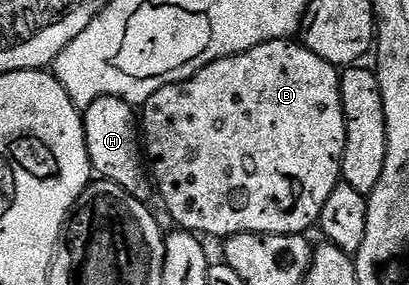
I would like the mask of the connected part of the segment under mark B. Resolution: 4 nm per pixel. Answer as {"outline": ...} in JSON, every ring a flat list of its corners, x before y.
{"outline":[[275,38,271,42,262,42,253,48,249,48,240,54,234,54,228,58,222,58,216,62,210,62,205,68,201,68,201,72,194,74,189,80,184,82,174,82,165,88,161,88,157,92,153,92,153,96,149,96,147,102,141,106,141,146,145,151,145,162,149,167,149,173,153,179,154,189,161,197,161,203,171,213,172,223,178,229,190,230,196,236,204,236,203,234,212,234,218,240,226,240,234,236,234,234,301,234,306,235,310,226,314,227,321,216,321,208,325,208,325,200,329,200,329,196,333,196,333,188,341,185,343,176,343,157,345,156,345,140,347,139,347,125,345,124,345,112,341,104,341,84,339,83,341,74,333,64,329,64,325,60,321,60,321,56,317,56,313,52,309,52,309,48,305,48,298,41,288,40,286,38]]}

